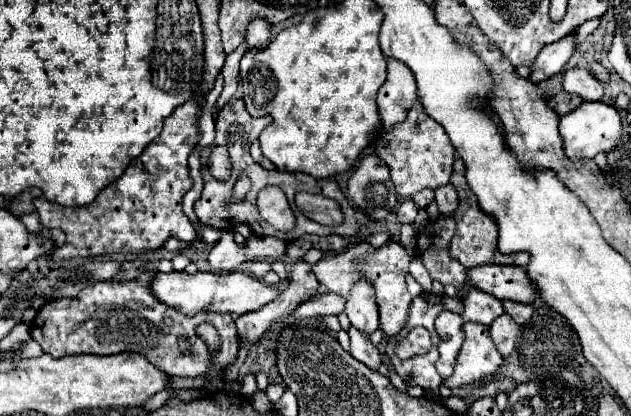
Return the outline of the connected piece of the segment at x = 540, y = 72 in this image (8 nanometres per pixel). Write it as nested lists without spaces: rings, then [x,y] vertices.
[[[566,36],[564,40],[558,40],[556,44],[548,44],[540,52],[540,56],[534,60],[534,64],[530,66],[530,70],[532,70],[530,82],[540,84],[540,82],[548,80],[550,76],[554,76],[556,72],[560,72],[574,50],[576,50],[574,36]]]

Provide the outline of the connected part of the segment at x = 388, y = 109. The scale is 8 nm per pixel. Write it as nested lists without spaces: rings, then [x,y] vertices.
[[[388,60],[388,78],[378,92],[378,110],[382,126],[388,130],[406,118],[408,108],[416,102],[416,80],[412,70],[400,60]]]

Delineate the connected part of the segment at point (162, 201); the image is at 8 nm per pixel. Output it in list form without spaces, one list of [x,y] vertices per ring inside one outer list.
[[[188,100],[164,120],[160,136],[148,144],[136,160],[132,160],[132,164],[124,170],[124,176],[104,188],[92,204],[68,208],[52,204],[46,198],[36,198],[34,206],[40,214],[42,226],[66,232],[66,242],[52,254],[52,260],[154,250],[170,236],[184,242],[196,240],[194,226],[182,212],[182,196],[192,188],[188,156],[200,138],[198,112],[194,112],[194,100]]]

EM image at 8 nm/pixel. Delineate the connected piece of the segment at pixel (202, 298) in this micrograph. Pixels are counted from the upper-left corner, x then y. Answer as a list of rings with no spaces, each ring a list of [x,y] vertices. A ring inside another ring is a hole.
[[[172,272],[172,274],[158,274],[154,276],[152,290],[156,298],[168,306],[178,308],[182,314],[194,316],[202,310],[226,312],[232,318],[238,318],[246,312],[254,312],[264,304],[276,300],[280,296],[278,286],[268,286],[244,272],[228,272],[228,274],[212,274],[212,272],[196,272],[194,276],[186,272]]]

